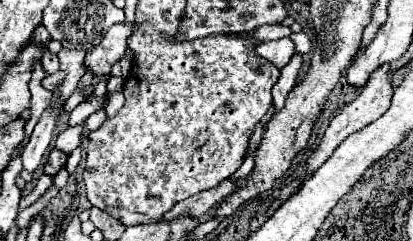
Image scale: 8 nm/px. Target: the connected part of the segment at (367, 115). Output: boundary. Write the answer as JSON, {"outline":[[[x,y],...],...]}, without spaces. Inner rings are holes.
{"outline":[[[386,63],[386,65],[382,65],[380,69],[376,69],[376,71],[372,73],[370,81],[368,81],[366,87],[362,89],[362,93],[360,93],[352,103],[348,103],[348,105],[330,121],[326,133],[324,133],[322,139],[320,139],[318,149],[316,149],[316,151],[312,153],[312,157],[308,159],[308,175],[312,175],[316,169],[320,169],[320,167],[326,163],[326,159],[334,153],[334,149],[340,145],[342,139],[346,139],[348,135],[356,133],[356,131],[362,129],[364,125],[376,121],[378,117],[382,117],[382,115],[386,113],[386,109],[390,107],[392,95],[394,95],[394,87],[392,87],[392,79],[390,79],[390,63]]]}

